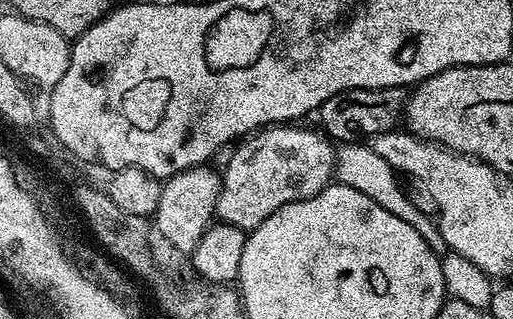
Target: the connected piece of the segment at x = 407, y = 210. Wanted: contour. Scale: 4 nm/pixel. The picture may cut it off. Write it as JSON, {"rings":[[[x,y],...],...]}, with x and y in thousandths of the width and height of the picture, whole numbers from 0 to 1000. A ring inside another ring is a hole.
{"rings":[[[669,445],[651,480],[651,542],[657,571],[678,580],[686,592],[702,592],[702,605],[710,605],[710,618],[725,618],[725,630],[733,630],[733,643],[756,655],[756,668],[772,668],[772,680],[780,680],[780,693],[795,693],[795,705],[803,705],[811,718],[811,730],[819,730],[819,743],[827,743],[827,755],[834,755],[834,768],[842,784],[856,793],[871,784],[852,696],[840,677],[836,687],[791,614],[789,592],[776,577],[780,549],[772,527],[756,517],[756,505],[749,505],[749,492],[741,492],[735,480],[725,480],[725,467],[712,445]]]}

